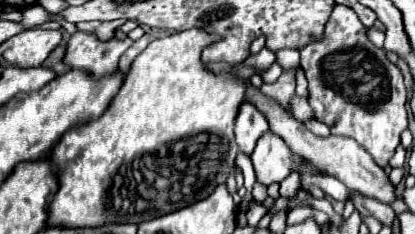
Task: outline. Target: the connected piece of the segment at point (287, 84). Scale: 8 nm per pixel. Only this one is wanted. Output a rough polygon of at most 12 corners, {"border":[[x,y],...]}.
{"border":[[295,71],[261,85],[263,95],[289,109],[295,95]]}

